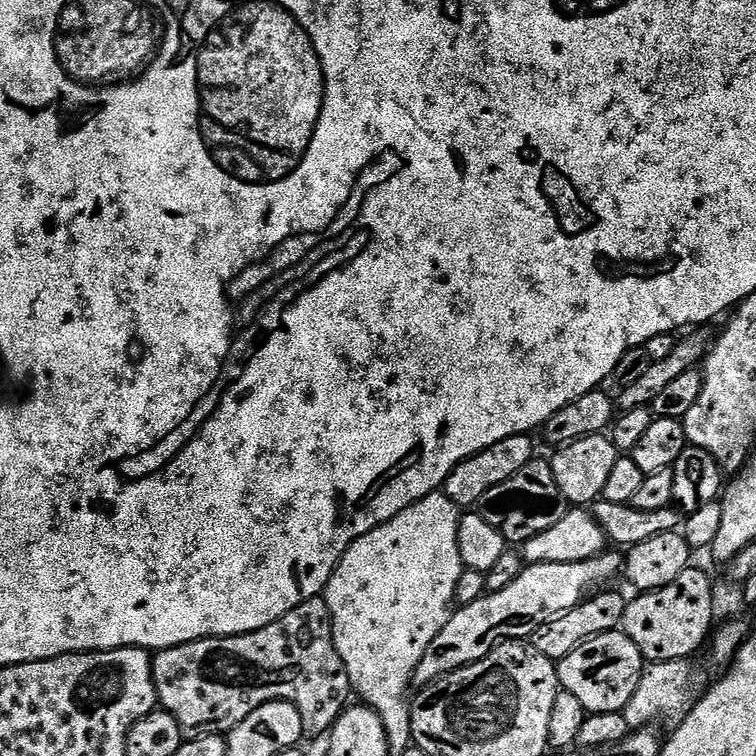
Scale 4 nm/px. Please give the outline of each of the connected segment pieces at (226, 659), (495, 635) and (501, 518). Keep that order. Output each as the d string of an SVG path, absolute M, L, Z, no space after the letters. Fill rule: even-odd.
M323 598L302 602L294 610L287 612L282 618L270 622L270 626L262 626L262 630L254 630L241 636L210 636L206 640L195 640L189 644L179 644L173 648L161 648L152 656L152 673L154 674L156 698L159 707L171 714L178 722L178 726L189 737L205 734L227 734L231 728L238 726L238 722L242 722L242 718L246 718L246 714L254 714L254 710L258 710L258 706L262 706L266 702L274 702L275 700L290 702L298 710L298 714L302 714L305 737L311 738L311 736L320 735L323 737L325 734L331 733L337 718L342 715L345 708L349 707L350 700L348 700L348 696L351 697L353 695L352 683L342 666L342 658L338 658L338 650L334 646L332 615Z
M605 551L594 560L577 564L528 564L510 586L501 592L488 592L478 602L457 607L450 622L442 626L438 638L426 646L422 662L416 667L415 683L431 686L454 670L486 658L491 652L509 640L527 641L548 620L578 606L585 599L591 584L604 586L622 572L622 556L619 551ZM585 591L585 592L584 592Z
M534 458L514 478L506 478L498 486L486 490L482 498L474 506L498 534L502 534L505 542L512 546L523 546L527 540L542 534L542 530L550 530L566 518L570 505L568 499L558 490L558 482L554 482L554 470L547 459Z

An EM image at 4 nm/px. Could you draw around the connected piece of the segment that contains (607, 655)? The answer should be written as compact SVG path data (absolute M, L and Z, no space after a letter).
M617 630L598 634L570 650L570 654L556 664L556 676L561 689L574 694L574 698L582 702L585 713L623 712L626 702L634 698L634 690L638 690L645 667L646 661L638 646L634 646L623 630Z

